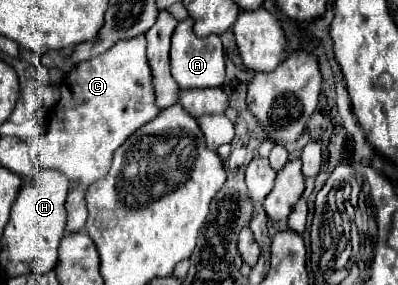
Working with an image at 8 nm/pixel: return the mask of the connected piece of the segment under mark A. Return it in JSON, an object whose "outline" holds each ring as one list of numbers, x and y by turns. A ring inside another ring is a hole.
{"outline":[[184,19,176,25,172,33,172,49,170,49,170,63,172,63,172,77,178,87,192,87,192,89,206,89,206,87,220,87,224,81,224,49,218,35,208,37,206,41,196,37,192,31,192,21]]}

